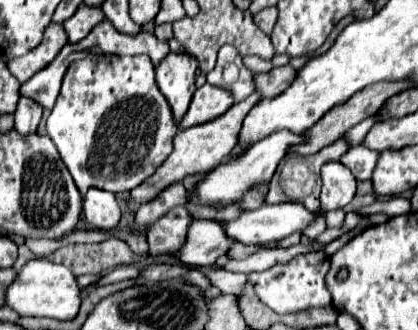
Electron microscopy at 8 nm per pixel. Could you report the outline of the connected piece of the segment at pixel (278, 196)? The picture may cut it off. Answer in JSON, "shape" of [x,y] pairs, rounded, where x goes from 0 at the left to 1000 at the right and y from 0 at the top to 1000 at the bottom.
{"shape":[[[658,527],[653,552],[644,558],[644,582],[634,594],[634,612],[653,612],[653,618],[667,618],[667,612],[687,612],[687,588],[672,576],[672,558],[667,558],[667,533]]]}

